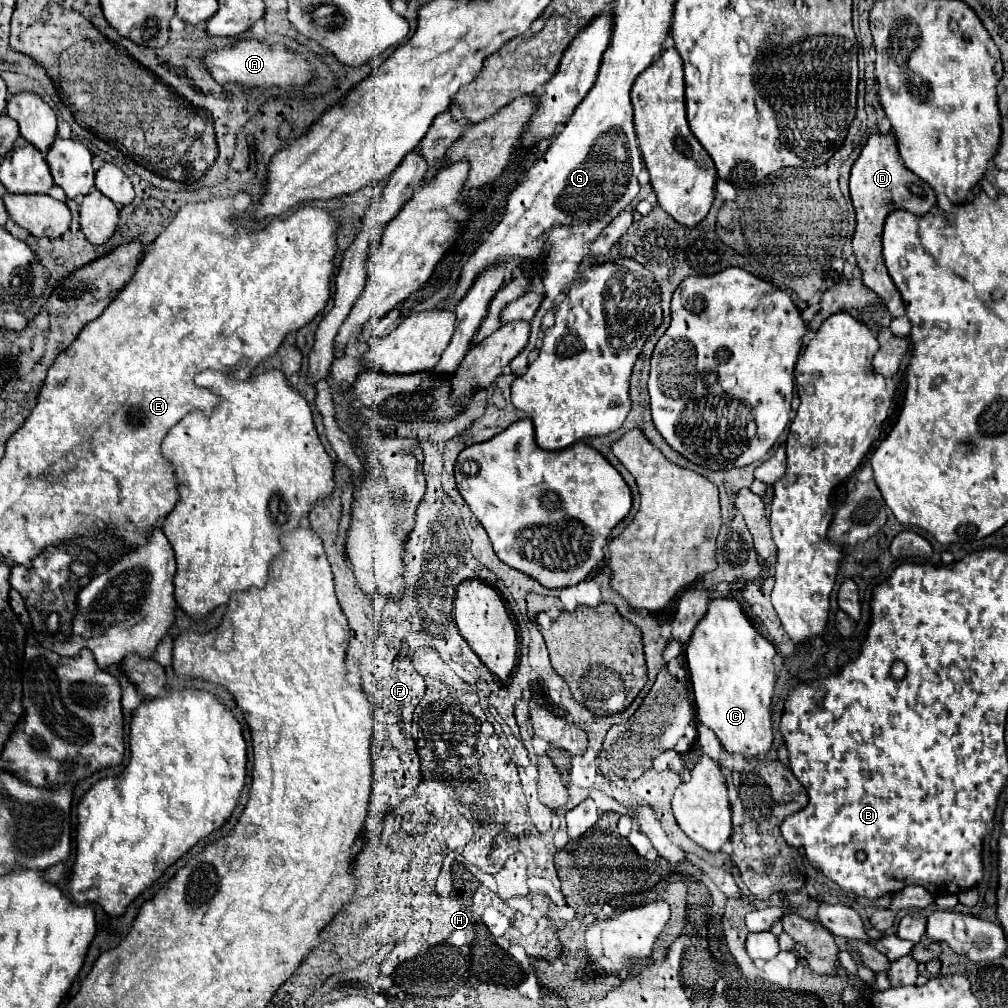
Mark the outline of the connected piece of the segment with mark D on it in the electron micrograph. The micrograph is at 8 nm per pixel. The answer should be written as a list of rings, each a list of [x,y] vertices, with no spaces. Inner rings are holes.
[[[872,133],[862,147],[860,157],[852,165],[852,175],[850,175],[850,197],[852,205],[856,211],[856,231],[852,237],[852,249],[858,261],[858,267],[862,271],[862,283],[872,289],[888,307],[892,317],[904,315],[904,303],[902,297],[888,277],[886,265],[882,261],[882,227],[886,213],[894,209],[906,209],[916,215],[924,215],[926,211],[932,211],[936,207],[936,193],[932,187],[922,181],[918,175],[914,175],[910,169],[904,167],[898,147],[896,147],[896,137],[894,133]]]

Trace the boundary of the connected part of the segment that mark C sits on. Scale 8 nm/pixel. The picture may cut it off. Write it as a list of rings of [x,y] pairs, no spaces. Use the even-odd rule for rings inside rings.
[[[730,597],[710,599],[708,611],[696,625],[684,653],[686,653],[686,665],[688,665],[688,673],[692,681],[694,707],[696,707],[698,721],[708,725],[716,733],[716,737],[720,739],[720,743],[724,745],[728,753],[766,755],[768,749],[772,747],[770,699],[772,699],[774,683],[776,683],[776,667],[774,667],[776,649],[752,625],[748,615],[744,613],[742,603]]]

